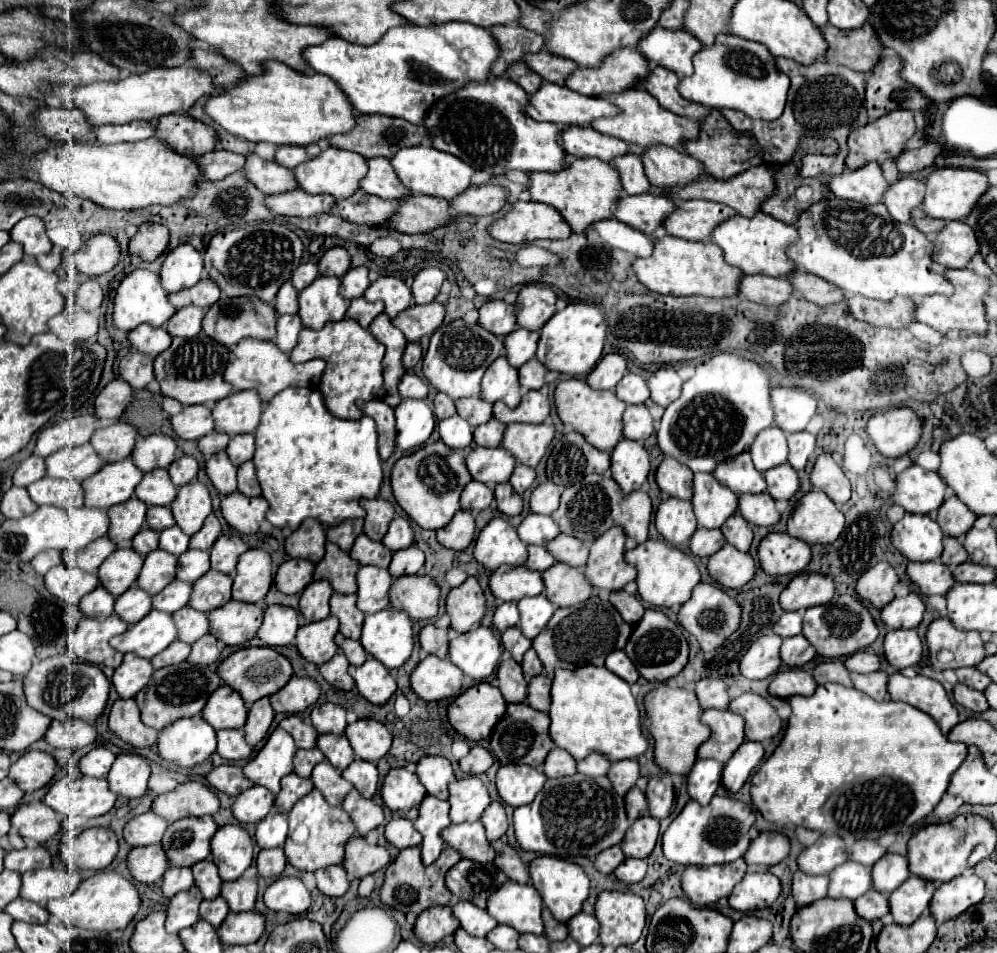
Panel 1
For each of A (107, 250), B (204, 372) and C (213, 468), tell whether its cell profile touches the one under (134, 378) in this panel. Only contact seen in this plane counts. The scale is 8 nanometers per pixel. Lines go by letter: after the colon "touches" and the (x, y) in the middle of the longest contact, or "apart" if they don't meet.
A: apart
B: touches (153, 368)
C: apart

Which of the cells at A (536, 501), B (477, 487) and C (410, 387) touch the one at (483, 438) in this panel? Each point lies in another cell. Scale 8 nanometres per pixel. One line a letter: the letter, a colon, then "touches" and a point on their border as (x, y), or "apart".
A: apart
B: apart
C: apart

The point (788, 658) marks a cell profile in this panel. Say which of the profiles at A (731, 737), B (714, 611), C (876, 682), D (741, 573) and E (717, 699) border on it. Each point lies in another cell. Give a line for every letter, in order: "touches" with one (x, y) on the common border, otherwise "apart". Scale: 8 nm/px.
A: apart
B: apart
C: apart
D: apart
E: apart

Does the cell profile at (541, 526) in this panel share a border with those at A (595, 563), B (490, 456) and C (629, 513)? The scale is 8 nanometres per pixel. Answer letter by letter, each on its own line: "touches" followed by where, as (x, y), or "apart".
A: apart
B: apart
C: touches (556, 522)

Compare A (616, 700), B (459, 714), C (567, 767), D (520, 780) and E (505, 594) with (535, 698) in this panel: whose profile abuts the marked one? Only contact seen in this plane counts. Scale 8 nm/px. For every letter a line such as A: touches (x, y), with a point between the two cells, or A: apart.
A: touches (550, 695)
B: apart
C: apart
D: apart
E: apart

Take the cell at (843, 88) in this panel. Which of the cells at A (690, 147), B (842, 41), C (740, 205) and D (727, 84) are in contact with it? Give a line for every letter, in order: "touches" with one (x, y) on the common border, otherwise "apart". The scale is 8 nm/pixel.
A: touches (743, 132)
B: touches (844, 66)
C: touches (769, 164)
D: touches (784, 105)

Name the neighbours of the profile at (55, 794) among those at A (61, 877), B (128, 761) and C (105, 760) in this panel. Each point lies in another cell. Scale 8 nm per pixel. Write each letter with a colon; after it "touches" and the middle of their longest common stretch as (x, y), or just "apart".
A: apart
B: touches (109, 787)
C: touches (93, 776)

